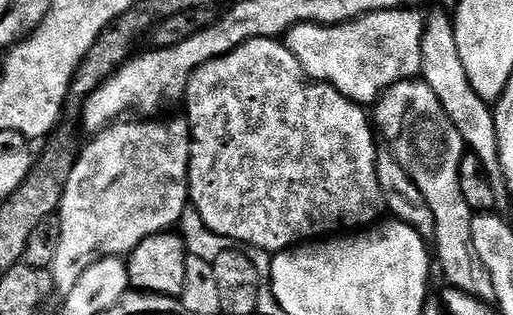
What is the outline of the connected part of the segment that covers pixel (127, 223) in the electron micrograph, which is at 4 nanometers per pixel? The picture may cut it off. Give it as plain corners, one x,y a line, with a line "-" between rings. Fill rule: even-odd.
179,116
172,122
155,122
159,120
139,120
143,122
127,122
129,120
118,120
112,122
104,130
94,135
90,139
91,143
84,145
79,152
79,159
75,162
73,172
69,172
69,180
65,184
63,199
57,211
57,217
61,224
61,241
57,247
57,256
53,256
53,264
49,268
51,281
56,291
60,290
60,295
65,296
81,280
81,272
89,268
97,260
102,258
118,258
120,256
130,255
131,251
154,234
162,234
170,231
172,228
180,225
182,212
189,205
189,187
187,184
187,175
191,172
191,126
188,124
186,117

